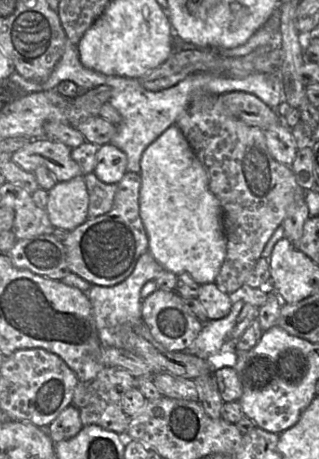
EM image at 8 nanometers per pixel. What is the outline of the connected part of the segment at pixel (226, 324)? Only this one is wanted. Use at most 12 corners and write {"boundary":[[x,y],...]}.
{"boundary":[[236,298],[227,316],[205,322],[183,352],[218,354],[245,302]]}

